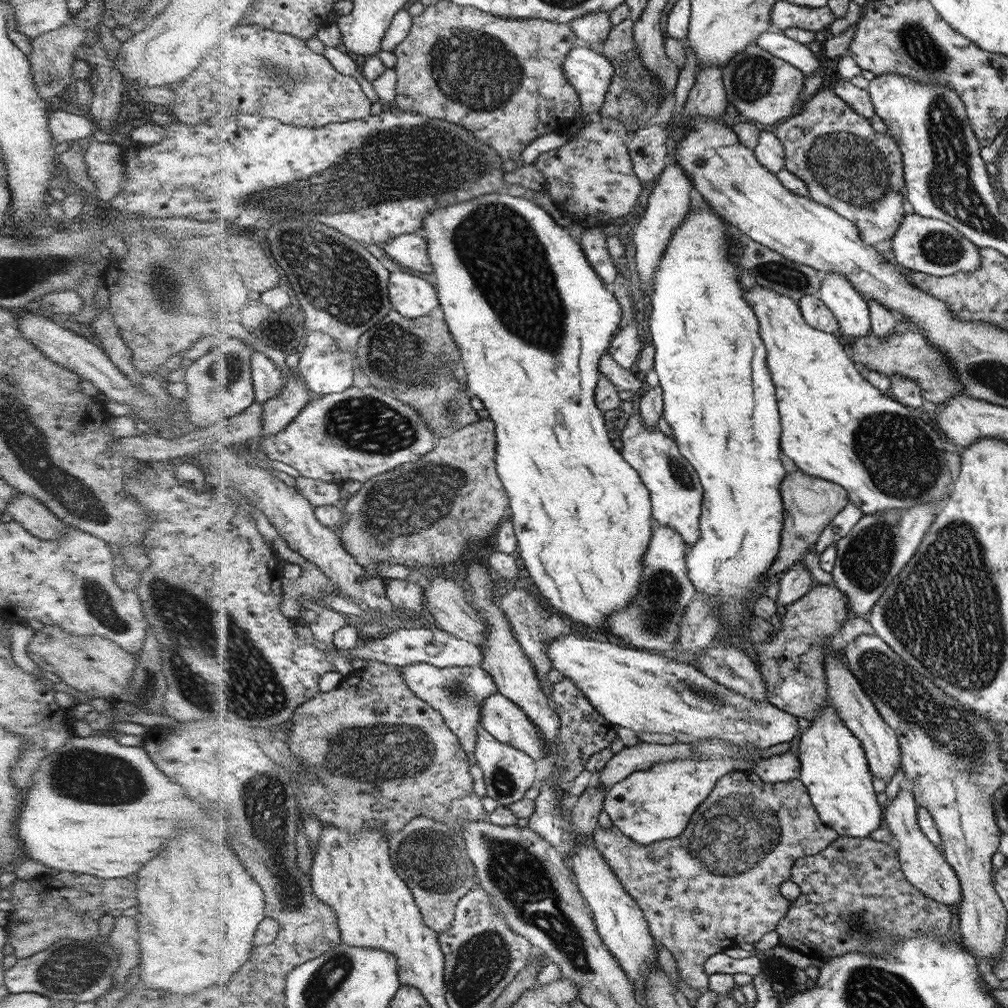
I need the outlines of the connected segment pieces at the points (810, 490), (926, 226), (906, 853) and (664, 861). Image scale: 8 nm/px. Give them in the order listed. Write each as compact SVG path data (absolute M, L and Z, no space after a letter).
M799 469L787 473L780 490L785 506L785 526L779 556L773 565L769 566L767 572L767 577L772 575L775 579L794 563L802 560L807 550L816 544L821 532L830 521L849 503L847 490L843 486L806 474Z
M916 213L906 214L895 236L891 239L895 264L913 271L948 276L958 271L975 271L982 262L979 248L958 230L940 219L926 218Z
M900 789L884 809L884 818L887 820L887 827L894 835L903 874L928 898L949 907L958 904L963 899L959 878L944 855L938 851L938 847L922 832L917 823L917 807L912 791Z
M752 770L732 771L719 778L718 784L712 789L712 794L707 796L703 804L691 816L687 828L683 830L683 833L679 837L666 839L660 843L642 845L628 835L625 835L614 825L605 828L598 824L593 830L592 837L595 840L597 849L605 858L604 862L607 862L608 866L611 866L612 872L620 878L628 894L638 902L643 914L646 916L651 935L655 939L655 942L660 943L662 950L673 957L679 977L690 988L701 990L704 994L709 992L710 976L703 969L703 964L707 961L707 958L723 952L727 948L734 948L735 946L751 947L764 934L775 930L779 922L786 916L789 906L791 906L790 900L786 900L780 894L780 884L790 880L790 868L794 868L795 861L798 861L799 858L818 854L821 850L826 849L832 841L837 839L837 832L832 827L828 828L827 823L822 824L822 819L818 818L818 814L816 814L817 810L814 810L815 805L810 804L808 793L807 786L800 779L788 782L768 783L764 782Z

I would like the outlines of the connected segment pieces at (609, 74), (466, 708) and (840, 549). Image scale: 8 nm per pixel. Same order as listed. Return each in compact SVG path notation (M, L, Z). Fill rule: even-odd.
M586 47L571 49L567 54L563 70L566 72L567 81L582 98L581 118L598 115L615 74L614 69L610 59Z
M428 662L402 667L401 671L411 689L444 714L448 726L463 742L464 750L474 752L479 737L478 728L482 726L480 725L483 708L481 704L487 696L497 692L495 679L491 674L484 671L482 667L439 668Z
M938 502L924 503L907 509L890 509L883 513L863 515L845 537L835 543L837 557L834 563L834 586L842 591L848 600L850 618L862 618L872 612L876 602L891 582L902 572L919 550L928 528L932 526Z

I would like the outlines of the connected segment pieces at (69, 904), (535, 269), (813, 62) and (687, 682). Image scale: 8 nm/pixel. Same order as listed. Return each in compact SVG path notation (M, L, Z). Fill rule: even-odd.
M50 870L50 874L30 880L16 879L12 885L12 911L6 924L9 942L13 946L13 955L17 958L28 958L41 950L46 950L58 941L72 939L74 942L86 943L101 939L98 919L110 910L124 910L130 906L139 906L137 888L128 878L100 878L90 874L76 872L60 872Z
M493 192L474 198L472 202L465 200L456 206L445 206L431 212L427 224L422 231L428 240L430 256L435 264L437 288L439 290L442 308L446 314L446 322L455 336L462 351L462 371L466 382L466 394L482 400L489 417L495 422L497 438L497 456L495 468L509 494L510 503L508 515L513 522L513 531L517 538L520 558L524 560L525 570L528 570L531 582L538 588L550 607L558 610L582 625L584 629L602 632L608 635L608 617L616 610L624 609L640 590L643 558L647 554L653 538L650 530L650 516L653 515L653 502L649 488L640 480L639 471L620 456L620 452L610 444L609 432L606 432L605 416L597 407L594 393L599 382L599 362L602 354L610 346L612 332L618 330L622 320L622 308L616 298L602 286L602 278L596 274L594 267L588 262L584 250L566 230L562 230L552 218L546 214L535 201L524 200L524 197L512 197L505 192Z
M772 30L762 33L754 44L771 51L776 58L784 59L804 71L806 78L815 75L818 70L818 58L812 54L808 45L784 35L782 31Z
M560 634L549 642L548 659L552 661L554 669L569 678L586 695L603 718L614 726L628 728L638 735L646 732L669 734L677 738L684 733L693 740L722 739L733 746L733 751L748 749L758 752L775 744L790 742L800 730L796 715L774 706L768 700L758 702L746 698L686 663L623 646L615 641L600 642L576 634Z

